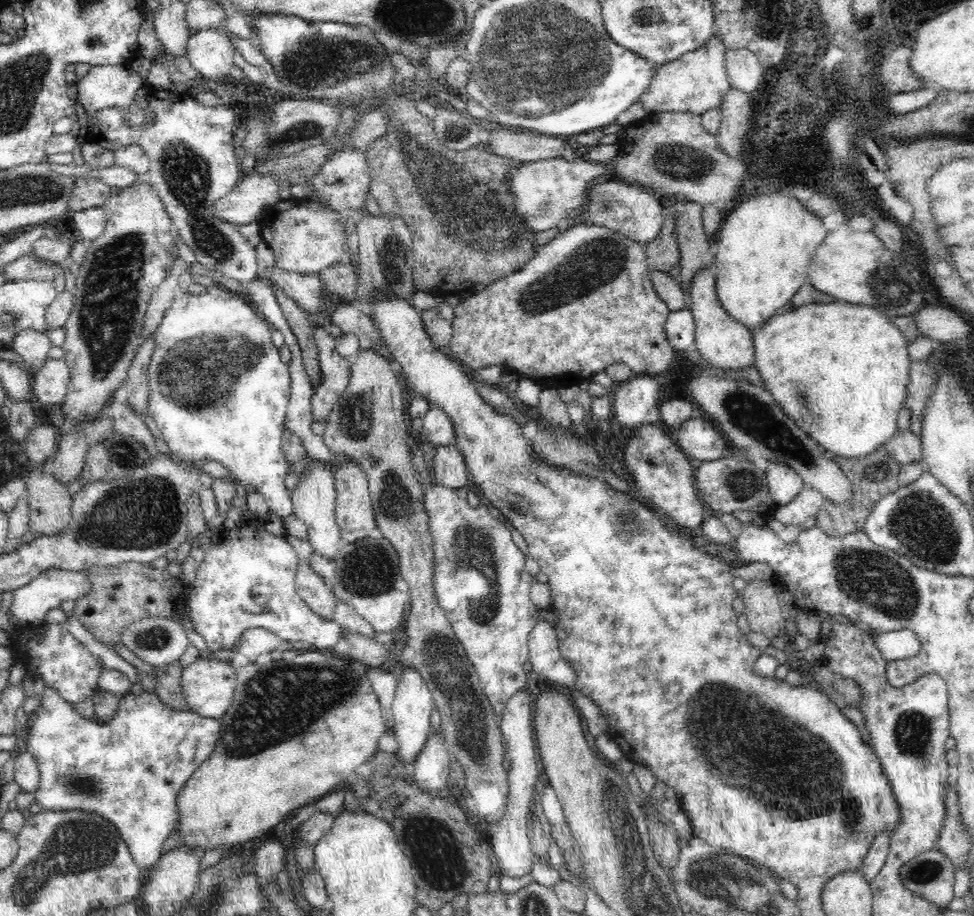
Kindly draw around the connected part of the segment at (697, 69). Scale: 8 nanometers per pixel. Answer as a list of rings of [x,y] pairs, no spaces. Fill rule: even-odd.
[[[715,27],[713,36],[701,48],[693,49],[692,52],[686,52],[664,65],[659,65],[651,87],[636,102],[641,103],[648,113],[690,111],[701,116],[705,110],[719,110],[722,97],[730,90],[725,67],[727,50],[723,38],[719,35],[718,27]]]

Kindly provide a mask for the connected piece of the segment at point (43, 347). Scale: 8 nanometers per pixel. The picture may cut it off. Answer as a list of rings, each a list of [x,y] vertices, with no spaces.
[[[34,329],[20,330],[19,333],[14,335],[12,341],[13,350],[30,366],[30,370],[26,372],[31,377],[38,372],[43,362],[48,359],[48,350],[51,346],[49,336]]]

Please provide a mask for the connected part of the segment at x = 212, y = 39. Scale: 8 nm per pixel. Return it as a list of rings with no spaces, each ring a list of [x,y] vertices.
[[[214,28],[196,31],[185,51],[185,59],[189,60],[193,71],[206,79],[229,74],[236,54],[232,39]]]

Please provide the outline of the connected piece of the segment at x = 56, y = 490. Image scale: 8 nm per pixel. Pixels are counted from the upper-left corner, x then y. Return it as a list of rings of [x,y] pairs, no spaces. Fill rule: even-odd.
[[[30,473],[28,486],[30,532],[34,536],[48,536],[48,532],[60,533],[68,525],[68,508],[72,508],[73,494],[53,475],[37,476]]]

